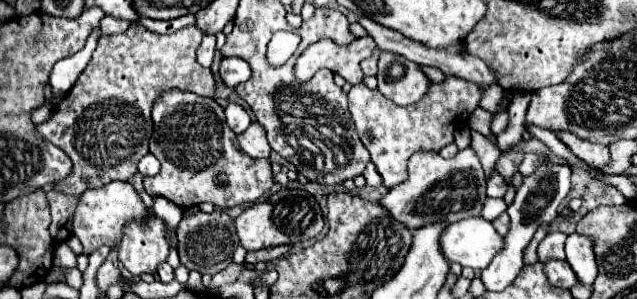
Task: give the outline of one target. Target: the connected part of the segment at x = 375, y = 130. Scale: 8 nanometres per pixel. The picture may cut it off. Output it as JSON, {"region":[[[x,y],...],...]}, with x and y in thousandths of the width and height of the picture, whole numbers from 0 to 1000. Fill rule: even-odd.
{"region":[[[705,254],[695,281],[677,281],[670,321],[645,355],[623,355],[620,341],[611,341],[595,301],[579,301],[570,274],[557,281],[545,328],[560,448],[570,488],[579,502],[582,542],[592,555],[601,615],[617,629],[636,602],[636,562],[645,515],[689,508],[695,488],[711,475],[717,421],[752,355],[755,308],[749,281]]]}

